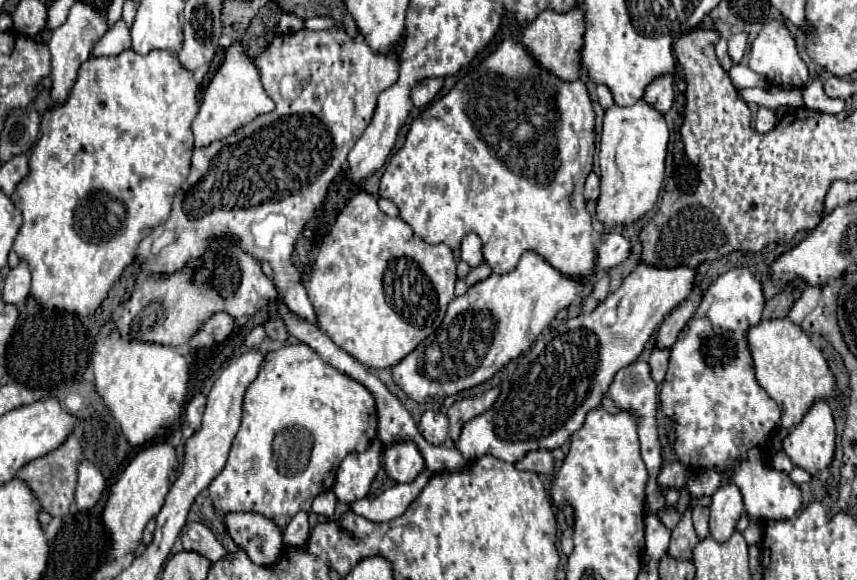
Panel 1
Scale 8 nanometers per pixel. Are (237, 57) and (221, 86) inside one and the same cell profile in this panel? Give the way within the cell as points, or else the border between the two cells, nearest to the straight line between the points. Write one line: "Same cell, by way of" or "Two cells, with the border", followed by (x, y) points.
Same cell, by way of (236, 74)

